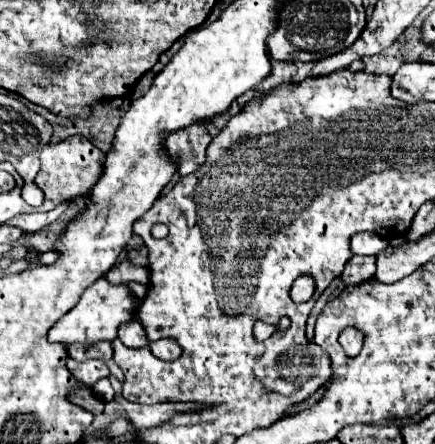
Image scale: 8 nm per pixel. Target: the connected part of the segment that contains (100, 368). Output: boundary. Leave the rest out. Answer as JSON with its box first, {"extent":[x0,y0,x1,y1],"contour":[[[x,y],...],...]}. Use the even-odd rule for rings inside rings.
{"extent":[67,358,109,386],"contour":[[[73,358],[67,360],[67,368],[69,372],[83,382],[85,386],[93,386],[97,380],[107,378],[109,376],[109,368],[103,360],[87,360],[87,362],[77,362]]]}

